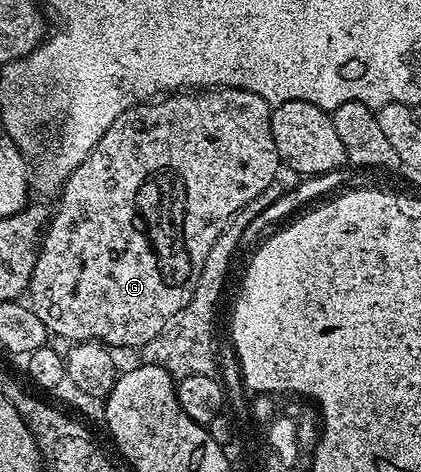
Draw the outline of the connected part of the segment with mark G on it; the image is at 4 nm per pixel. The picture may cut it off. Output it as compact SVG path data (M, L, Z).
M221 86L218 88L203 88L198 92L172 92L158 100L142 102L140 106L129 108L109 124L105 136L97 140L97 144L77 164L77 168L67 177L58 195L59 207L53 210L45 227L45 233L39 243L37 264L33 268L31 285L29 287L29 307L37 314L47 329L48 335L68 338L68 343L96 342L107 348L113 346L143 346L166 331L173 316L189 304L193 296L193 288L197 288L197 280L201 276L201 268L205 268L205 256L209 256L209 248L217 241L217 236L234 218L237 211L245 208L253 196L261 196L265 188L269 188L269 180L277 173L279 153L277 144L273 144L271 131L272 103L261 100L248 90L238 90Z

